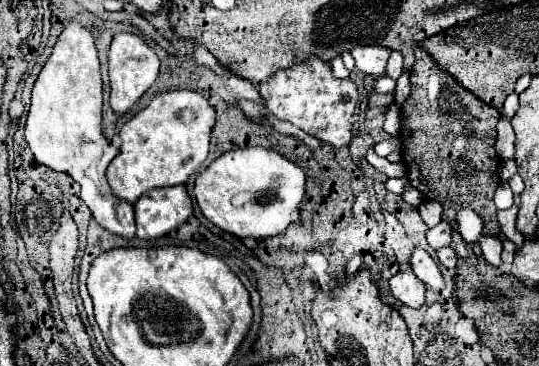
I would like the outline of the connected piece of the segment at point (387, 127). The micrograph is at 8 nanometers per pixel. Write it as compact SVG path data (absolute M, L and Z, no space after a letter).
M391 103L391 105L387 107L383 131L389 133L391 137L397 137L397 135L399 135L399 105L397 105L397 103Z

